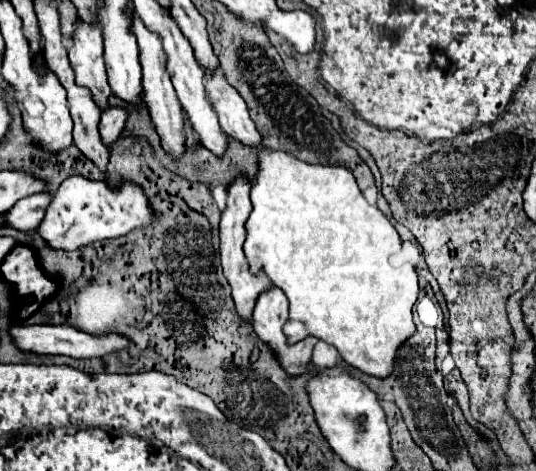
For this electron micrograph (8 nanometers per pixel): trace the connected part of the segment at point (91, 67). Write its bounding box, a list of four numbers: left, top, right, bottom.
[68,20,110,110]

